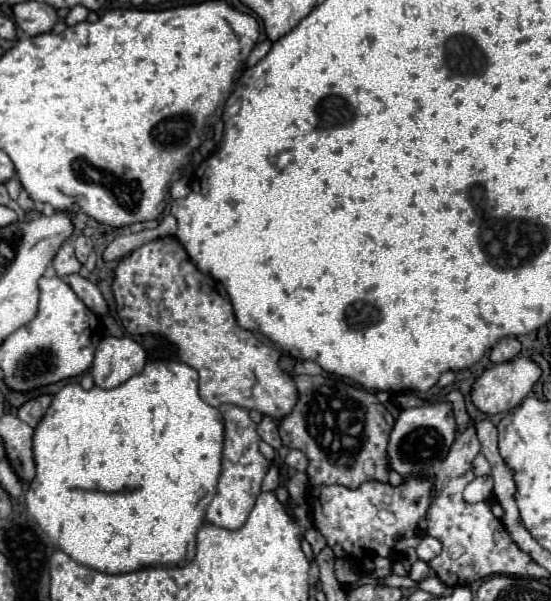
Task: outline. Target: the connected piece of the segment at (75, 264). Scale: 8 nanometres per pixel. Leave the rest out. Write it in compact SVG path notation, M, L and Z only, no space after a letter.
M63 243L61 249L55 253L53 267L57 269L57 275L59 277L67 277L71 273L79 273L81 271L81 263L77 261L71 243Z

